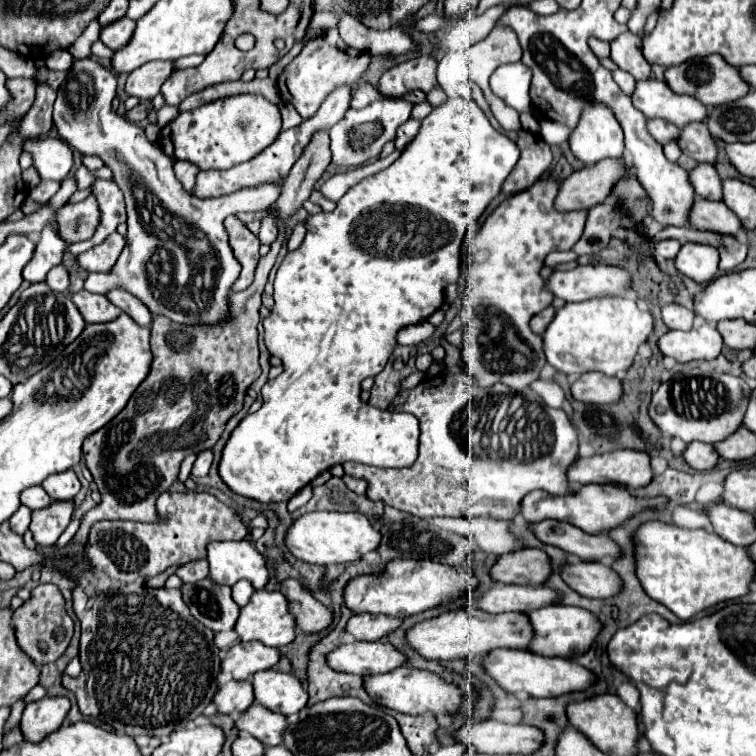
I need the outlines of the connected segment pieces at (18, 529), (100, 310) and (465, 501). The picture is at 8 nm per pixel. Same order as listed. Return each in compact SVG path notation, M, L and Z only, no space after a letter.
M20 506L20 508L10 516L10 528L12 528L12 532L16 532L16 534L22 536L22 534L28 530L28 524L30 524L30 510L24 508L24 506Z
M88 290L72 294L72 302L76 304L76 308L88 324L110 322L122 314L122 310L116 308L104 294L92 294Z
M444 372L422 380L416 388L400 390L392 400L390 410L410 412L420 420L420 454L414 466L408 468L378 468L360 462L342 464L346 476L364 478L368 482L366 498L372 502L382 500L388 506L420 518L488 516L514 520L520 500L528 492L542 488L550 494L564 494L570 490L564 468L578 456L578 434L566 412L548 408L532 388L512 390L502 382L480 388L466 372Z

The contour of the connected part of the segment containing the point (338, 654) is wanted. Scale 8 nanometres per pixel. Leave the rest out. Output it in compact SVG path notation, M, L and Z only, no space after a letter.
M352 642L326 654L326 664L338 672L350 674L382 674L406 662L406 656L388 642Z

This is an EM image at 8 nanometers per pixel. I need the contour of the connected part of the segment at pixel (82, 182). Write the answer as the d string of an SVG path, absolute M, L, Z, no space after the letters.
M82 164L76 168L76 178L78 178L78 188L80 188L80 190L90 188L90 184L94 184L94 182L92 182L92 180L94 180L94 174L92 174L88 168L84 168Z

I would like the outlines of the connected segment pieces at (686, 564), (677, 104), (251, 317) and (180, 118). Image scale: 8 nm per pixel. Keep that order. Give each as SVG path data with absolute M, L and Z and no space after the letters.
M660 520L644 522L634 532L636 576L644 592L672 610L680 620L690 620L700 610L722 600L740 598L754 580L754 564L746 548L734 546L708 530L690 530Z
M638 80L636 90L632 94L632 104L644 112L646 118L660 116L678 128L682 128L688 122L702 122L704 116L708 116L706 108L692 96L676 94L672 92L666 82L662 80Z
M316 132L312 144L304 148L304 156L292 166L284 178L278 206L278 238L270 252L260 258L254 282L230 296L232 312L226 324L218 326L184 326L154 316L152 322L152 370L136 388L126 408L104 428L84 440L86 466L98 484L102 500L82 516L82 524L74 534L74 544L86 544L94 522L98 520L158 520L154 502L160 492L168 490L178 476L180 462L188 454L212 448L226 422L242 408L248 386L260 376L258 364L258 332L262 292L276 256L286 242L286 222L294 216L302 202L310 198L316 180L332 162L328 132Z
M240 94L202 104L200 108L188 112L180 112L160 130L158 144L164 146L164 152L174 160L188 160L202 170L224 170L254 158L266 146L270 146L278 134L278 106L256 94Z

